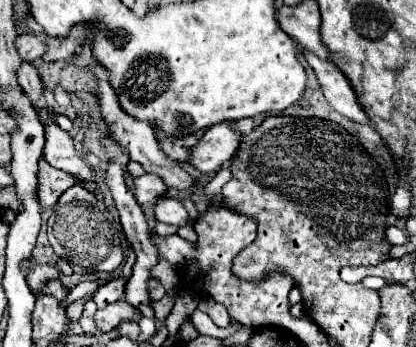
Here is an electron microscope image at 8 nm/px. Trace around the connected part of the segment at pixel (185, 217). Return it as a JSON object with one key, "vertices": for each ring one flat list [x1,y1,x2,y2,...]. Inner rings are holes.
{"vertices":[[164,197,160,199,160,203,154,205,154,217,162,223,170,223,176,227,184,227,184,225,194,225,194,219,190,219,186,207,172,197]]}

